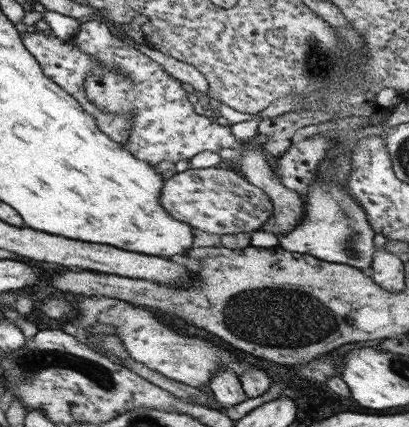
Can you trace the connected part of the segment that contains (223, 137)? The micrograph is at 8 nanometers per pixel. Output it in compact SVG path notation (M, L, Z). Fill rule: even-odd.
M92 19L80 25L79 34L69 41L101 63L87 76L85 95L103 112L133 115L133 126L124 146L135 158L157 167L161 161L176 164L179 160L191 160L205 150L218 153L223 148L241 148L242 142L235 138L230 127L195 112L181 80L168 74L161 64L119 40L103 21Z

